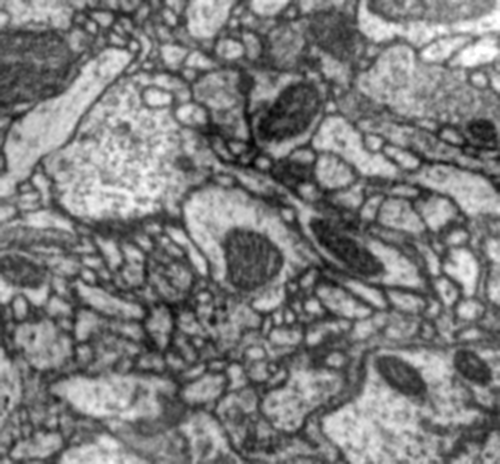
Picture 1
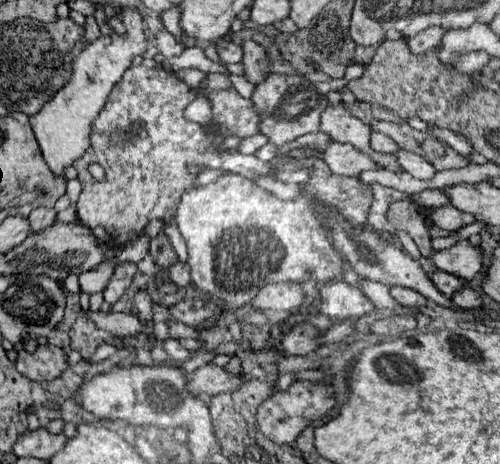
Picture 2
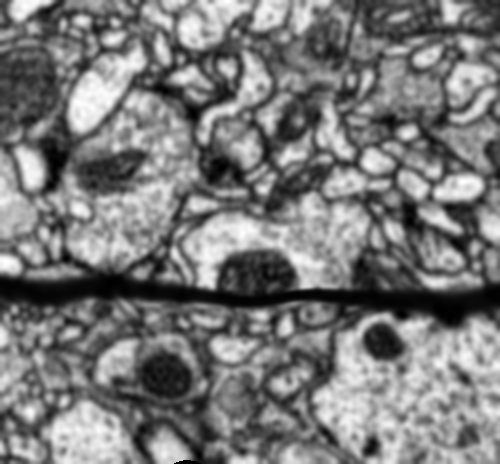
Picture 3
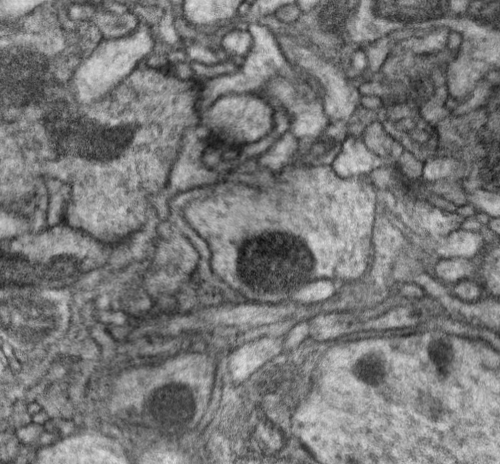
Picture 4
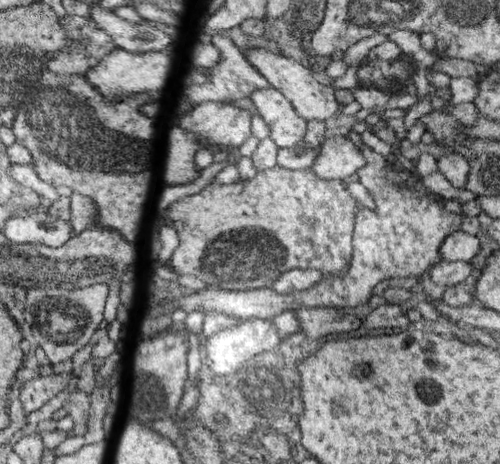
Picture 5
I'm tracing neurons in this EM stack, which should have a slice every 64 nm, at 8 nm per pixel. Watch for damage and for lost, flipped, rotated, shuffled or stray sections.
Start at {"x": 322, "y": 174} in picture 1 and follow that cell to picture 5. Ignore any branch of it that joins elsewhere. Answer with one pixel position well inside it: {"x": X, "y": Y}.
{"x": 340, "y": 158}

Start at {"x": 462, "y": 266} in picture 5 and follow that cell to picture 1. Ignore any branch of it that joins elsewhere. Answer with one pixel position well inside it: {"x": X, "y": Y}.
{"x": 447, "y": 291}

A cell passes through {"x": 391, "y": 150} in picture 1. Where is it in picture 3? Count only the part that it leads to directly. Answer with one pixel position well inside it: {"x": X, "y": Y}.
{"x": 413, "y": 185}

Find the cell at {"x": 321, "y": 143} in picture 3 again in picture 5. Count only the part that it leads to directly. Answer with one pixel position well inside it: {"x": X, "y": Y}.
{"x": 312, "y": 101}

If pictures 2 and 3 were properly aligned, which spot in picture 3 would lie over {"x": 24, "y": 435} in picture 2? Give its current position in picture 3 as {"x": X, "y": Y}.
{"x": 24, "y": 404}

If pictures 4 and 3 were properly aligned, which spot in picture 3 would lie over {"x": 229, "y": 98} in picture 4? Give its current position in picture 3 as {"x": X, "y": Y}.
{"x": 225, "y": 128}

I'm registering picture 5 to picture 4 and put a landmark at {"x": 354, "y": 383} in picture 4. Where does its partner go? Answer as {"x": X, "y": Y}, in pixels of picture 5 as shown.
{"x": 357, "y": 385}

